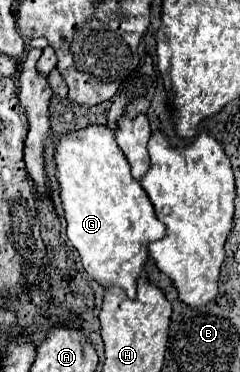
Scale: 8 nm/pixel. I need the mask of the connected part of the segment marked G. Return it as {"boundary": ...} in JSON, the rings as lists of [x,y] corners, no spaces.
{"boundary":[[[87,125],[85,129],[61,135],[55,141],[55,177],[67,221],[67,239],[79,251],[85,271],[103,287],[119,285],[129,299],[135,299],[137,277],[149,257],[147,243],[161,239],[165,235],[165,227],[155,217],[153,203],[145,195],[145,189],[137,179],[133,179],[131,165],[115,143],[115,131],[107,125]]]}

